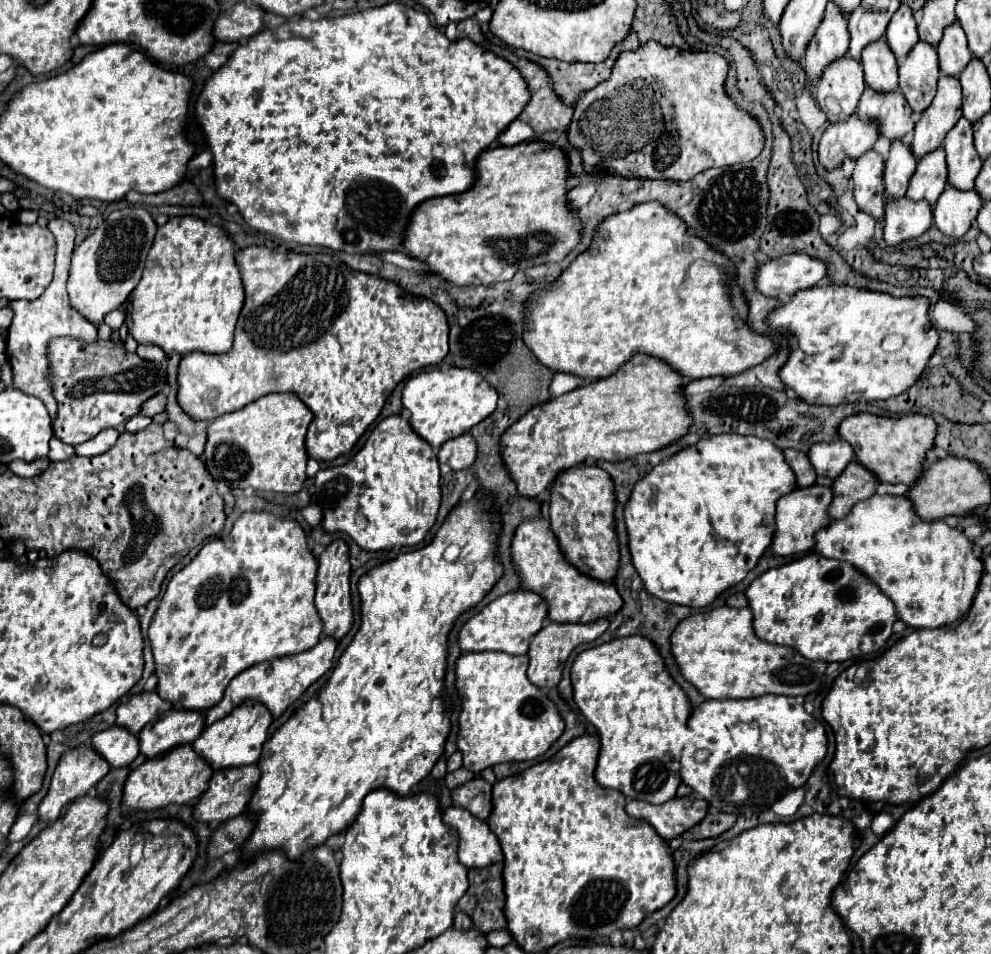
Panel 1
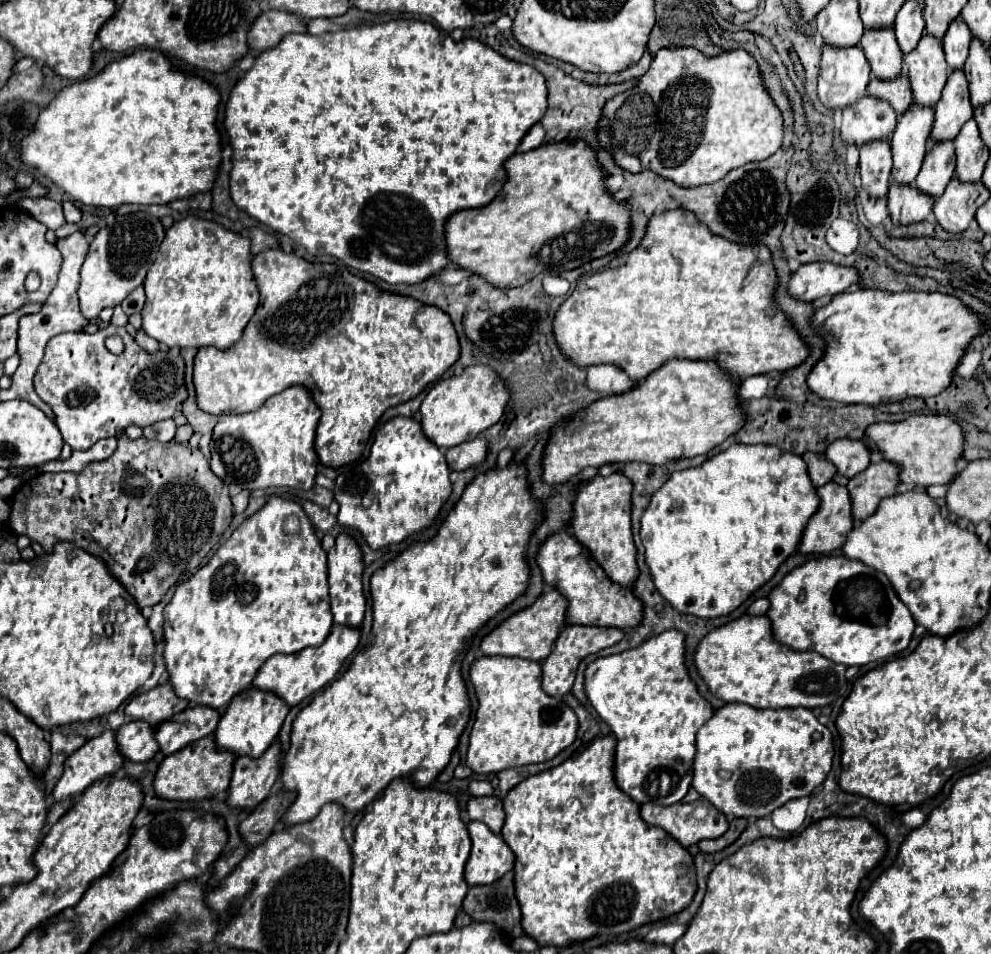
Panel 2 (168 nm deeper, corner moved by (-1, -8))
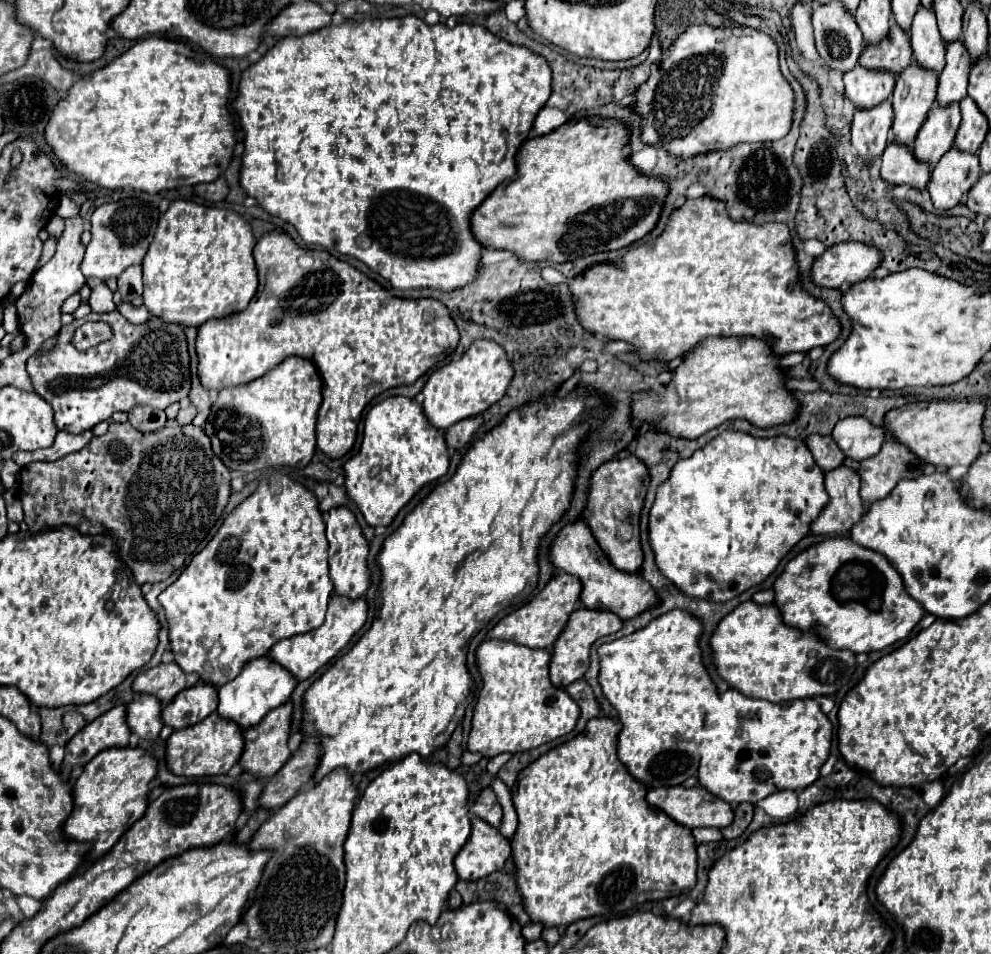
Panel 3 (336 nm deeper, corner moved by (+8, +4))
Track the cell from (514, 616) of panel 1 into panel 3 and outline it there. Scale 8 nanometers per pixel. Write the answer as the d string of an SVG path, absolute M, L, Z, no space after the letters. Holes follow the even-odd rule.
M558 574L554 576L548 586L526 606L518 608L516 612L508 614L504 620L500 620L490 632L488 638L500 638L500 640L512 640L530 648L550 648L556 640L556 636L560 636L564 632L564 626L568 624L570 614L578 608L580 604L580 592L582 592L582 584L580 578L570 576L570 574Z

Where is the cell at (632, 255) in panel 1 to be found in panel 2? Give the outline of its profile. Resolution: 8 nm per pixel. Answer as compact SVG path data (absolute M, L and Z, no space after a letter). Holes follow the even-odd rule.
M667 210L661 214L653 214L651 220L647 222L645 228L645 236L639 242L639 246L629 252L629 258L625 264L617 266L617 268L605 268L599 270L597 274L587 274L585 278L585 292L583 292L583 280L581 286L557 308L555 318L553 318L553 336L555 342L561 350L561 354L565 358L569 358L569 362L587 368L587 366L597 366L597 364L613 364L625 370L625 374L637 382L641 378L645 378L645 374L651 374L653 370L657 370L661 366L661 362L671 360L671 358L687 358L687 360L713 360L717 362L717 366L727 372L733 378L747 378L747 376L757 376L757 374L767 374L767 372L785 372L797 364L801 364L809 350L803 344L803 340L799 338L799 334L791 328L791 324L787 322L785 314L777 308L777 304L773 302L773 290L775 290L775 270L773 270L773 262L771 262L771 252L765 246L741 246L741 244L733 244L721 236L713 236L705 226L701 226L697 222L697 218L691 214L687 214L685 210Z

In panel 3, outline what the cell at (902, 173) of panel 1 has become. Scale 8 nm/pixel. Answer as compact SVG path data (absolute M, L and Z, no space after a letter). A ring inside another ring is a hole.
M912 64L900 78L896 78L894 88L894 142L912 144L930 106L936 100L938 74L928 74L920 66Z

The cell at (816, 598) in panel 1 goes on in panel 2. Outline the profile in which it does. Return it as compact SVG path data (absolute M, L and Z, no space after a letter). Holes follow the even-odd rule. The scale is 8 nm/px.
M823 556L797 566L769 592L767 600L767 618L771 620L773 638L777 642L795 650L815 650L823 658L845 666L863 666L905 650L915 630L911 612L897 598L887 576L845 556Z

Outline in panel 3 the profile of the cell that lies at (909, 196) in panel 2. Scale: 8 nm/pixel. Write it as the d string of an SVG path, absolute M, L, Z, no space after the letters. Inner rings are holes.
M890 142L882 154L880 174L888 184L910 184L912 188L924 190L930 182L930 170L928 162L916 162L916 158L912 158L910 146L896 146L896 142Z

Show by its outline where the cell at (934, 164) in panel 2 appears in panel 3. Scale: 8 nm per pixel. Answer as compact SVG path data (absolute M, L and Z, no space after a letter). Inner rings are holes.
M952 102L952 106L932 106L926 122L916 136L914 156L922 162L928 162L930 166L936 166L944 152L952 148L958 126L960 104Z

